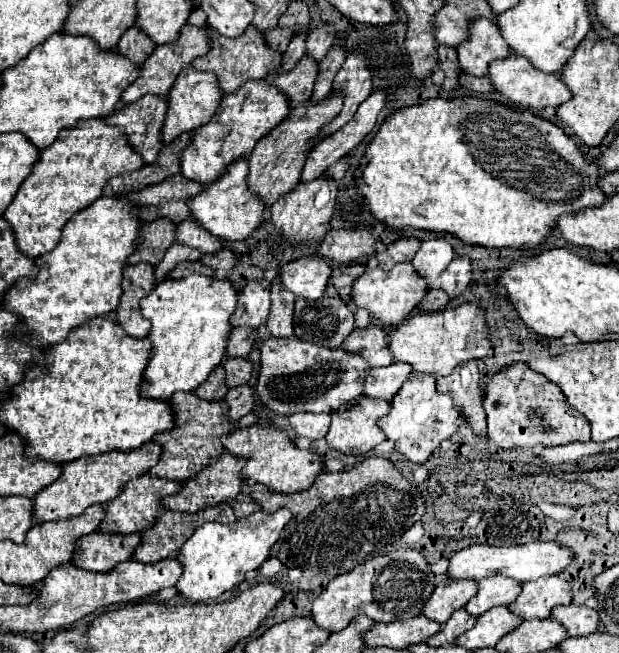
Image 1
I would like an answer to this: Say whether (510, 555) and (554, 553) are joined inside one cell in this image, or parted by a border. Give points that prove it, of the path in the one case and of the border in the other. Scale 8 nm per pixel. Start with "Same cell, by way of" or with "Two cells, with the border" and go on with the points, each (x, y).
Same cell, by way of (536, 558)

